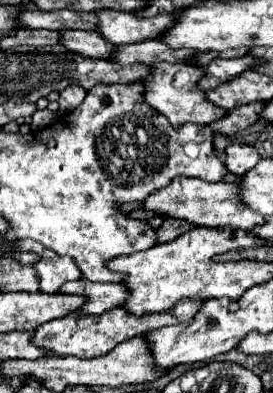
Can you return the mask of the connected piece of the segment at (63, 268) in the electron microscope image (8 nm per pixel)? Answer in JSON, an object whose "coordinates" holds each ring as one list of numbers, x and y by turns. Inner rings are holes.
{"coordinates":[[53,257,53,259,41,259,35,269,39,271,41,277,41,291,45,293,57,293,63,283,75,281,83,277,81,269,71,257]]}

